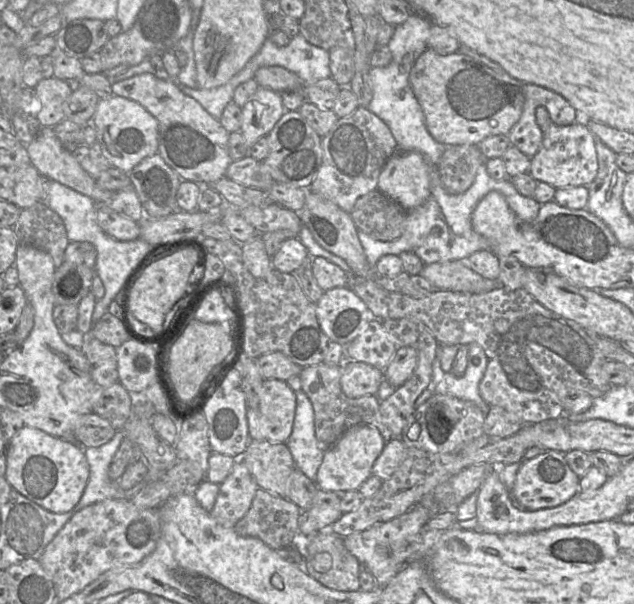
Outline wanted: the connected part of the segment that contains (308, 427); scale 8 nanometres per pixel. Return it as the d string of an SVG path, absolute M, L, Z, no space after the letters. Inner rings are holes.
M303 390L296 394L296 410L291 435L286 441L297 469L316 482L316 474L324 456L322 446L315 435L314 410Z

